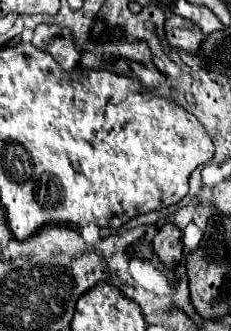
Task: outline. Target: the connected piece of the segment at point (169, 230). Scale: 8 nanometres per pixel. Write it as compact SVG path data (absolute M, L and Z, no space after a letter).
M166 223L152 241L154 251L158 253L160 261L168 269L174 269L182 257L182 241L180 239L182 239L182 231L174 223Z

